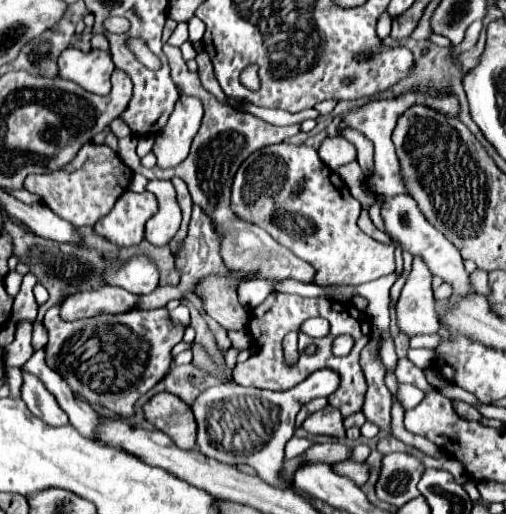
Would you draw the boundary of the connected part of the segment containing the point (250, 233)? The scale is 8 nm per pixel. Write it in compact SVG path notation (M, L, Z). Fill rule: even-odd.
M172 18L166 20L164 26L164 54L168 56L168 64L172 70L172 80L178 86L180 94L188 94L188 96L196 96L202 100L204 104L204 118L202 118L202 126L192 142L192 150L188 154L188 158L184 162L180 162L176 168L172 170L162 170L162 168L142 168L140 160L136 156L136 138L134 136L126 136L118 140L118 156L122 158L122 162L132 170L132 172L140 172L142 176L146 176L148 180L170 180L170 176L178 176L186 182L190 196L194 200L194 204L198 204L204 214L214 222L216 230L222 232L220 236L220 256L226 264L228 270L242 270L242 272L256 272L258 278L274 278L274 280L282 280L282 278L294 278L300 282L312 282L316 276L316 270L300 260L298 256L294 256L286 246L280 246L266 230L262 230L260 226L254 226L252 222L246 222L242 218L238 218L232 208L230 208L230 190L232 190L232 180L234 174L238 170L238 166L256 150L270 146L270 144L280 144L282 140L294 136L300 132L300 124L294 126L274 126L268 124L244 110L234 110L232 106L222 106L214 96L210 96L206 90L202 90L202 84L198 80L198 74L188 72L186 62L182 58L180 48L174 48L168 44L170 34L174 32L176 22Z

